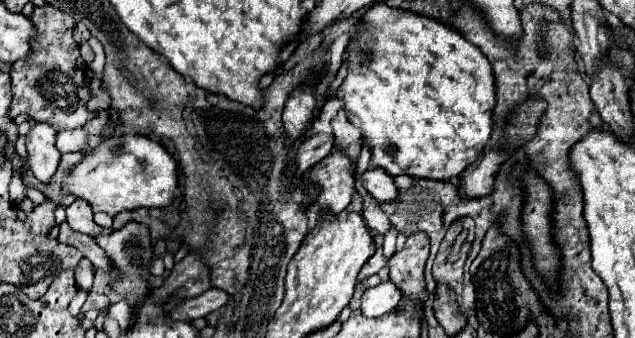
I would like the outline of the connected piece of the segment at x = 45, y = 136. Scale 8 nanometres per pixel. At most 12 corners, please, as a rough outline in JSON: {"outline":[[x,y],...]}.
{"outline":[[36,123],[26,135],[32,175],[48,185],[62,157],[56,131]]}

